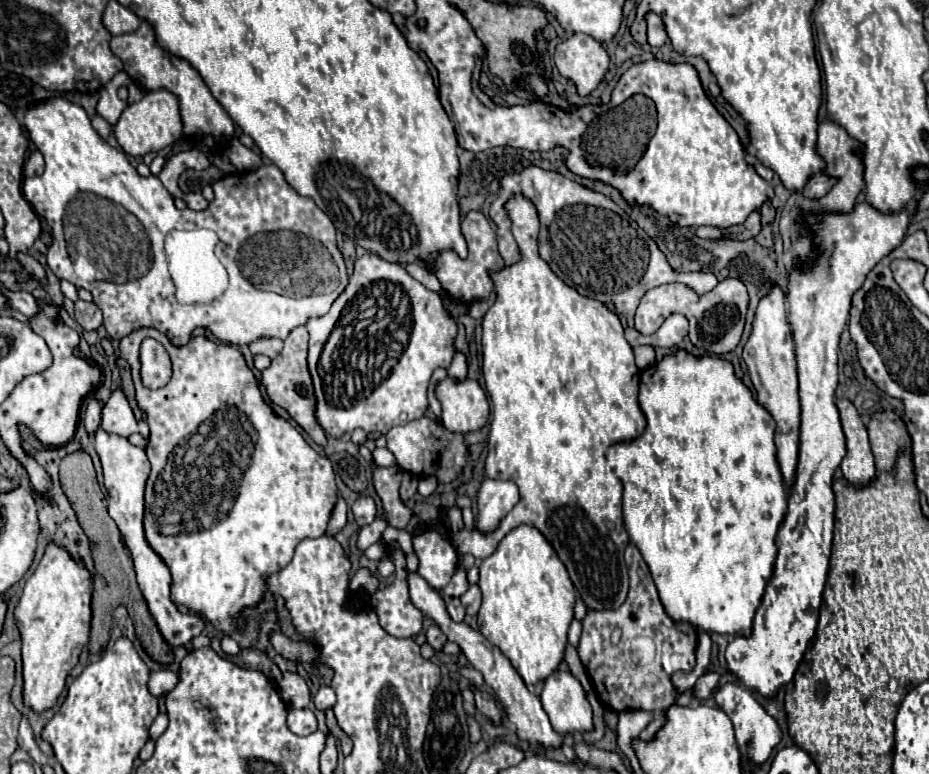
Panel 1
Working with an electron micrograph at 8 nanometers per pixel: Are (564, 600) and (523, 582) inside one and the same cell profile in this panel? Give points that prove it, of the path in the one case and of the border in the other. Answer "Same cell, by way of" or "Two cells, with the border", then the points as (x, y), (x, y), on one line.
Same cell, by way of (553, 611)

